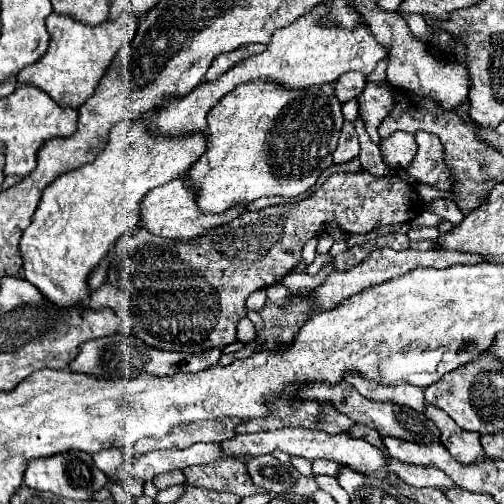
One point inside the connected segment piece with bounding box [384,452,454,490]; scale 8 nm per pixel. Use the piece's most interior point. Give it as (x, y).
(410, 474)

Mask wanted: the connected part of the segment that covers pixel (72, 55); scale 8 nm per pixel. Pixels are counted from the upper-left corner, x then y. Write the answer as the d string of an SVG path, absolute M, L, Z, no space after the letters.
M52 12L46 18L46 28L50 34L48 50L36 64L30 64L18 72L18 82L20 84L30 82L30 84L38 86L56 104L78 108L82 102L86 102L92 96L94 88L98 86L100 78L104 76L104 72L106 72L110 60L116 56L116 52L122 46L126 46L126 42L134 36L136 20L138 18L134 18L134 30L130 28L130 32L128 32L128 28L122 20L104 20L96 26L88 26L78 20L72 20L70 16Z

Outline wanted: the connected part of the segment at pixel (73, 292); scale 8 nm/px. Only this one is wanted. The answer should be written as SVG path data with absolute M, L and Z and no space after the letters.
M166 96L162 104L136 120L114 124L104 152L100 152L94 162L58 176L44 190L40 206L32 216L32 224L22 234L20 252L24 258L24 278L28 278L50 302L58 306L82 304L90 294L86 282L88 274L108 254L112 244L140 222L144 196L152 188L186 174L192 168L192 162L206 150L206 130L182 136L162 136L148 128L152 116L172 100L172 96Z

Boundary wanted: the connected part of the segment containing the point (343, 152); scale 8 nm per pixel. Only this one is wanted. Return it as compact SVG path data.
M344 124L342 126L342 134L338 140L338 148L334 152L334 164L344 164L350 162L352 158L356 158L360 152L360 144L358 144L358 134L354 130L354 124Z

